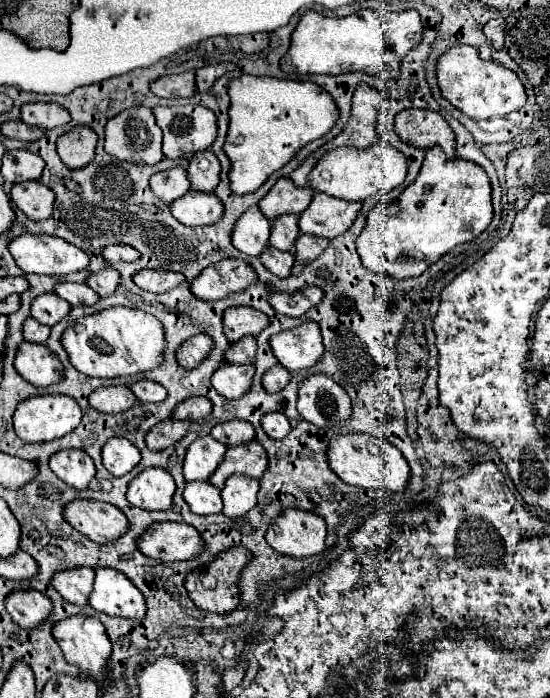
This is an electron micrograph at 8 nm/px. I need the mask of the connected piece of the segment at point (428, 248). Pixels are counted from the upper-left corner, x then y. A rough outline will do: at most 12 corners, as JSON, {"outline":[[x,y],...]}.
{"outline":[[434,146],[356,238],[362,266],[424,274],[492,222],[490,180]]}

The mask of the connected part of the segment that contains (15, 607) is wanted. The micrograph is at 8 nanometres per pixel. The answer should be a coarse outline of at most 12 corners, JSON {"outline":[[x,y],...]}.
{"outline":[[36,590],[14,592],[6,610],[20,628],[50,620],[52,602]]}

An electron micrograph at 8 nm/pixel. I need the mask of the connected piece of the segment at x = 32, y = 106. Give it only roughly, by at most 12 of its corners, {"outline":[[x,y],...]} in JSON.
{"outline":[[44,102],[22,108],[22,122],[44,130],[70,122],[70,114]]}

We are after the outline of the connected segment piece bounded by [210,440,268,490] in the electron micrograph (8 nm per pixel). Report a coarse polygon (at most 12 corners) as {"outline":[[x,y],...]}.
{"outline":[[254,440],[228,448],[210,482],[222,490],[232,474],[260,480],[266,450]]}

